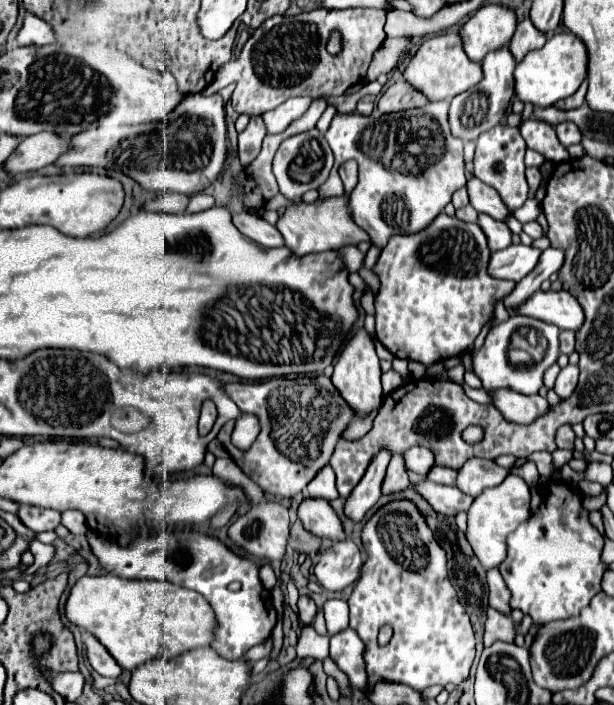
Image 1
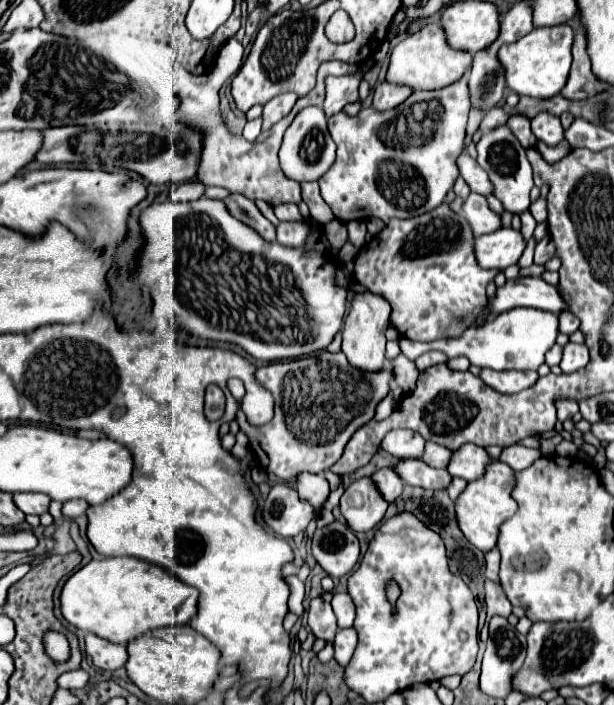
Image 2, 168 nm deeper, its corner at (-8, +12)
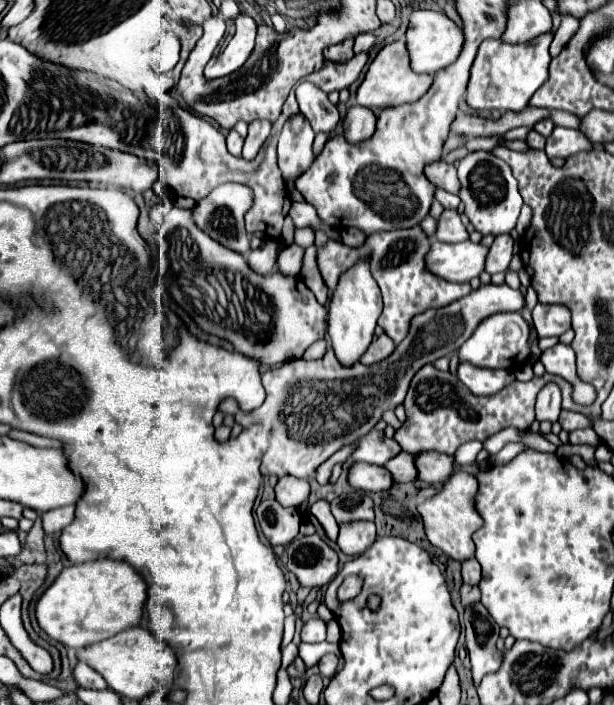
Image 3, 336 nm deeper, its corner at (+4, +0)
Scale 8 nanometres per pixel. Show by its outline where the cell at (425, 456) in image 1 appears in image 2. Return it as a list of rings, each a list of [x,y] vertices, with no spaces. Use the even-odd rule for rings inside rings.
[[[392,430],[384,436],[380,448],[396,458],[420,458],[426,440],[412,430]]]

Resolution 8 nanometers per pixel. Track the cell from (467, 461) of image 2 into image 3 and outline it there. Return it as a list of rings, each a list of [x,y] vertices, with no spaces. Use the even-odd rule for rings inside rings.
[[[420,452],[416,456],[416,468],[420,468],[420,480],[438,486],[446,484],[454,474],[454,458],[440,452]]]

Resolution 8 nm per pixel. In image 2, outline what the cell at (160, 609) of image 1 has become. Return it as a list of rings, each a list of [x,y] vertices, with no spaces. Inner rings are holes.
[[[132,556],[90,560],[66,580],[60,592],[62,616],[74,628],[92,632],[114,644],[128,644],[128,640],[160,626],[188,624],[196,614],[196,602],[196,588],[180,582],[166,568]]]

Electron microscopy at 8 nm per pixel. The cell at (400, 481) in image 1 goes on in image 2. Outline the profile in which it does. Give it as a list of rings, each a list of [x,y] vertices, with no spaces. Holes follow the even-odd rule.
[[[382,468],[382,470],[378,470],[376,474],[370,476],[370,480],[376,484],[378,492],[382,494],[382,498],[384,498],[388,504],[394,502],[394,500],[400,496],[402,488],[404,488],[404,482],[400,480],[400,476],[398,476],[392,468]]]

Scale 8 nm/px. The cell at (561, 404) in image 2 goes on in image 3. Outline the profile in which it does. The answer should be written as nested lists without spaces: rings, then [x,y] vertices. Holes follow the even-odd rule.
[[[548,384],[542,388],[540,396],[538,396],[538,402],[536,402],[536,420],[538,422],[556,422],[558,416],[560,416],[560,388],[556,384]]]

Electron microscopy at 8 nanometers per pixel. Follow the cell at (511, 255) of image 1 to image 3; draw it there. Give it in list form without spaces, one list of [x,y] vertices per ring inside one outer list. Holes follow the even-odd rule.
[[[470,240],[460,244],[434,242],[426,256],[426,266],[446,280],[470,282],[484,272],[488,250],[488,246]]]

